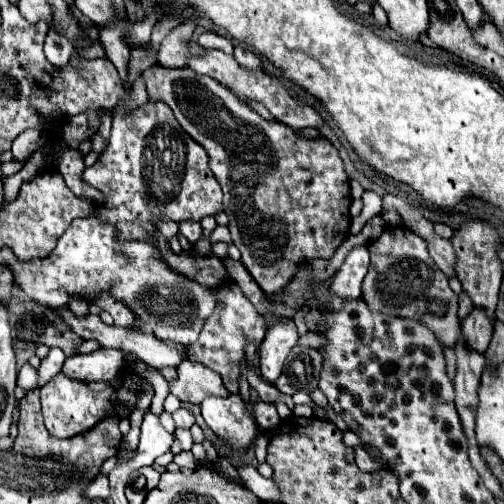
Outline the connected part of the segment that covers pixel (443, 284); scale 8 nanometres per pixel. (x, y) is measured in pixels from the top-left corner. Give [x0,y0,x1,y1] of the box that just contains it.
[362,226,460,348]

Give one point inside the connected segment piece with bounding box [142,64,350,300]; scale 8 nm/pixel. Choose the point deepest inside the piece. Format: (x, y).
(287, 197)

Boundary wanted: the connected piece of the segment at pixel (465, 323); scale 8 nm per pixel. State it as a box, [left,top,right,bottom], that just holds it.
[462,308,492,354]

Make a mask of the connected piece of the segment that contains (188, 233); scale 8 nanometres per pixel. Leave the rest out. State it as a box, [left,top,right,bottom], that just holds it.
[178,220,202,244]

